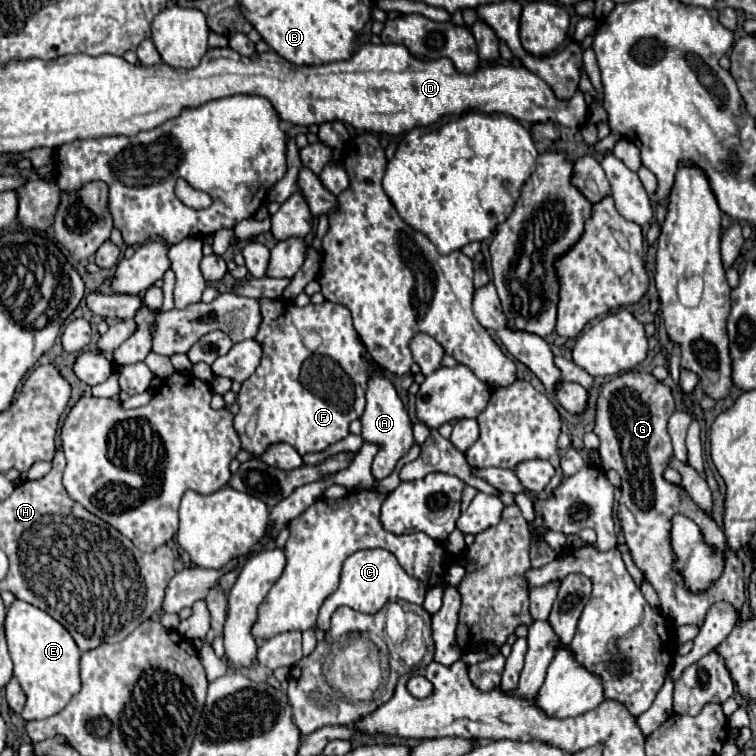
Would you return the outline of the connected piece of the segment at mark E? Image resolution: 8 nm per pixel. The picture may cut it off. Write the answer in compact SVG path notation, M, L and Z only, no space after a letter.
M16 600L6 612L6 640L14 662L14 678L26 694L24 720L40 720L58 714L80 692L80 650L60 622L40 608Z

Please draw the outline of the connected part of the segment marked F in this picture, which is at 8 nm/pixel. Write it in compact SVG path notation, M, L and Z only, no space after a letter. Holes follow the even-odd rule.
M260 300L262 306L262 324L256 340L262 344L262 360L256 372L242 382L242 388L236 396L240 412L234 416L234 428L240 436L242 450L260 458L268 446L286 442L294 446L300 454L322 452L330 444L346 438L348 424L362 416L366 406L366 388L368 388L368 360L364 356L364 344L358 332L352 326L352 314L346 306L334 302L308 304L298 308L292 302L284 300ZM256 414L256 432L252 438L244 436L244 426Z

